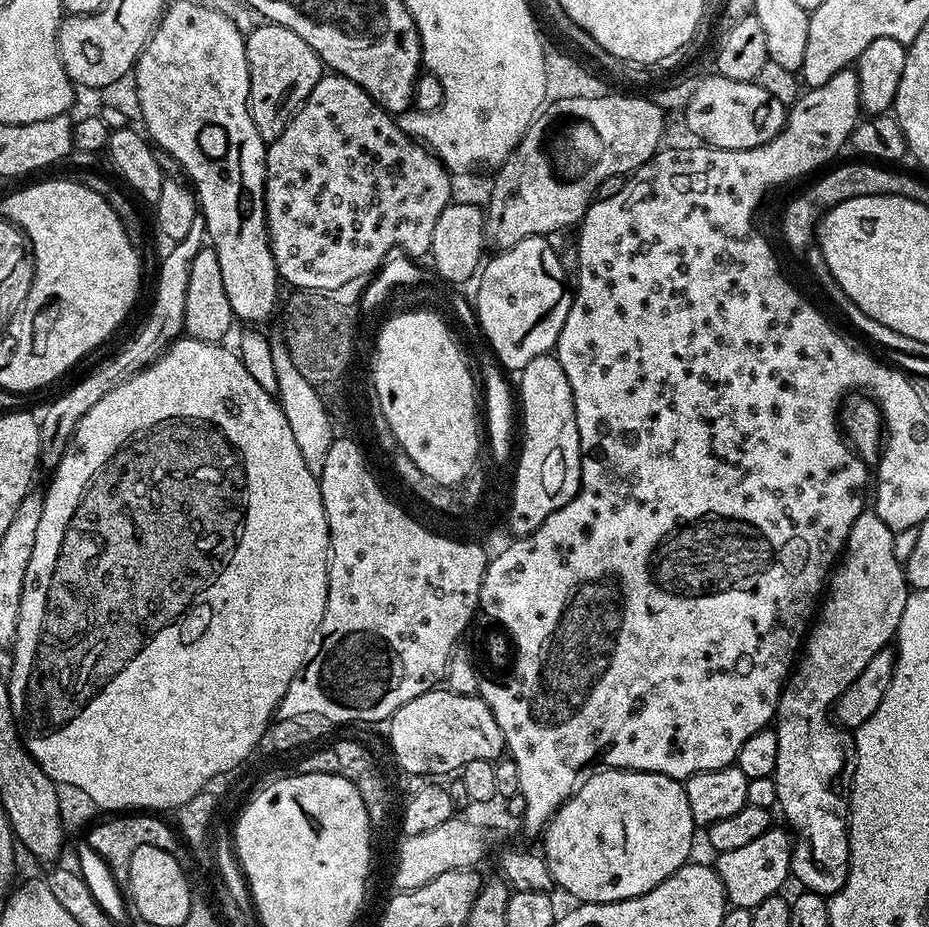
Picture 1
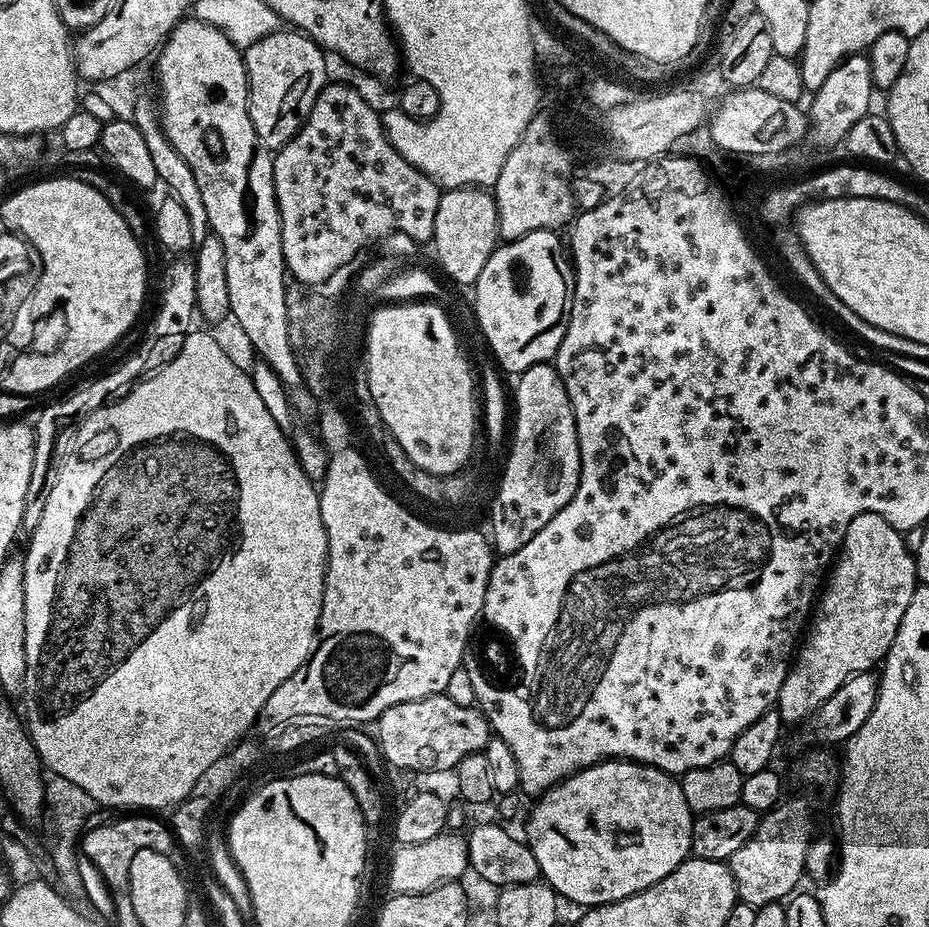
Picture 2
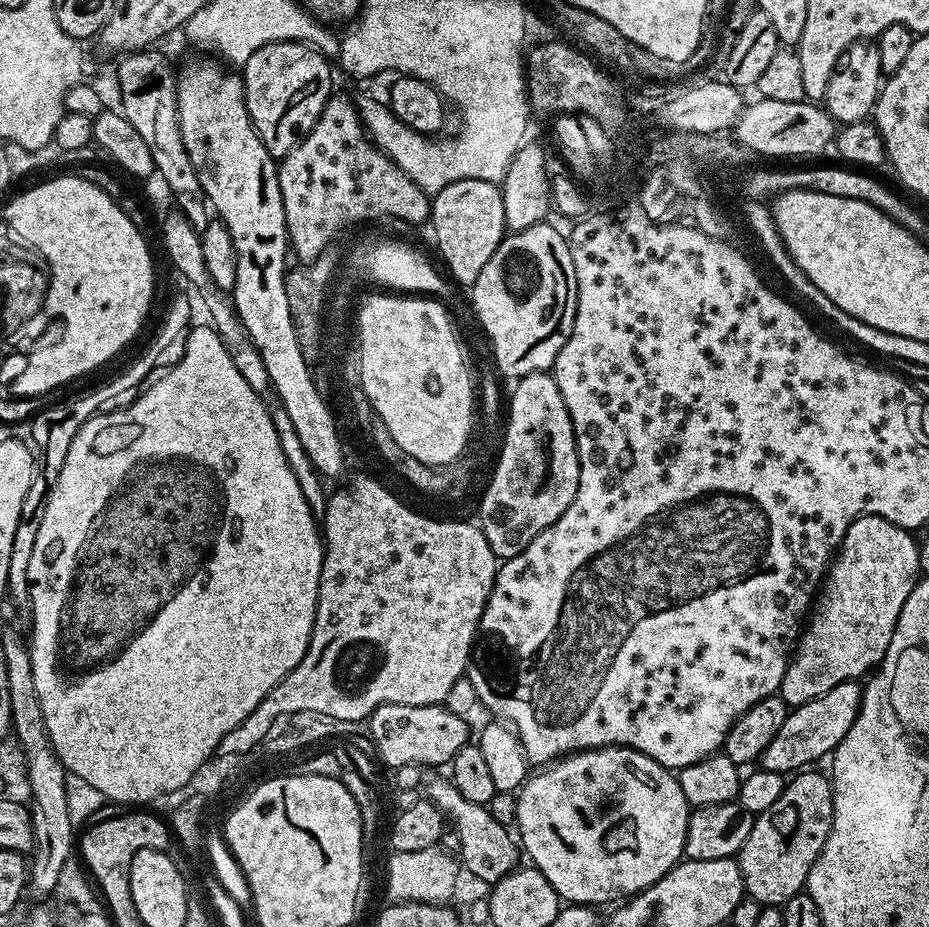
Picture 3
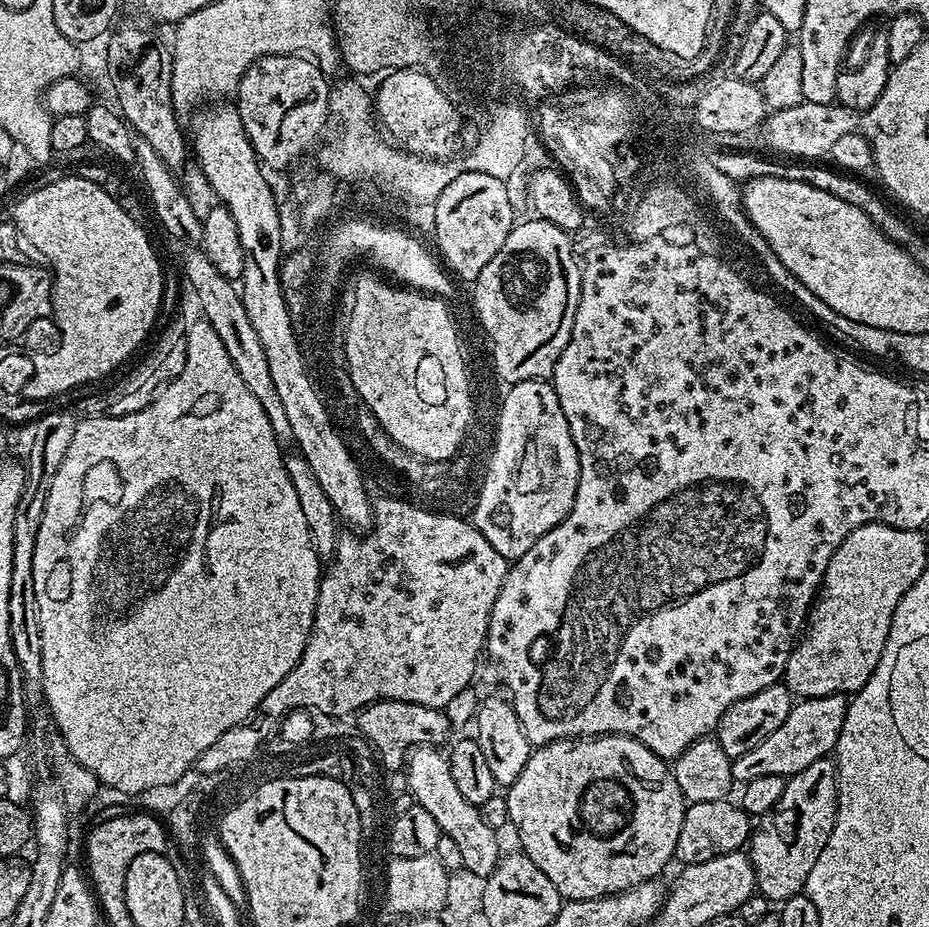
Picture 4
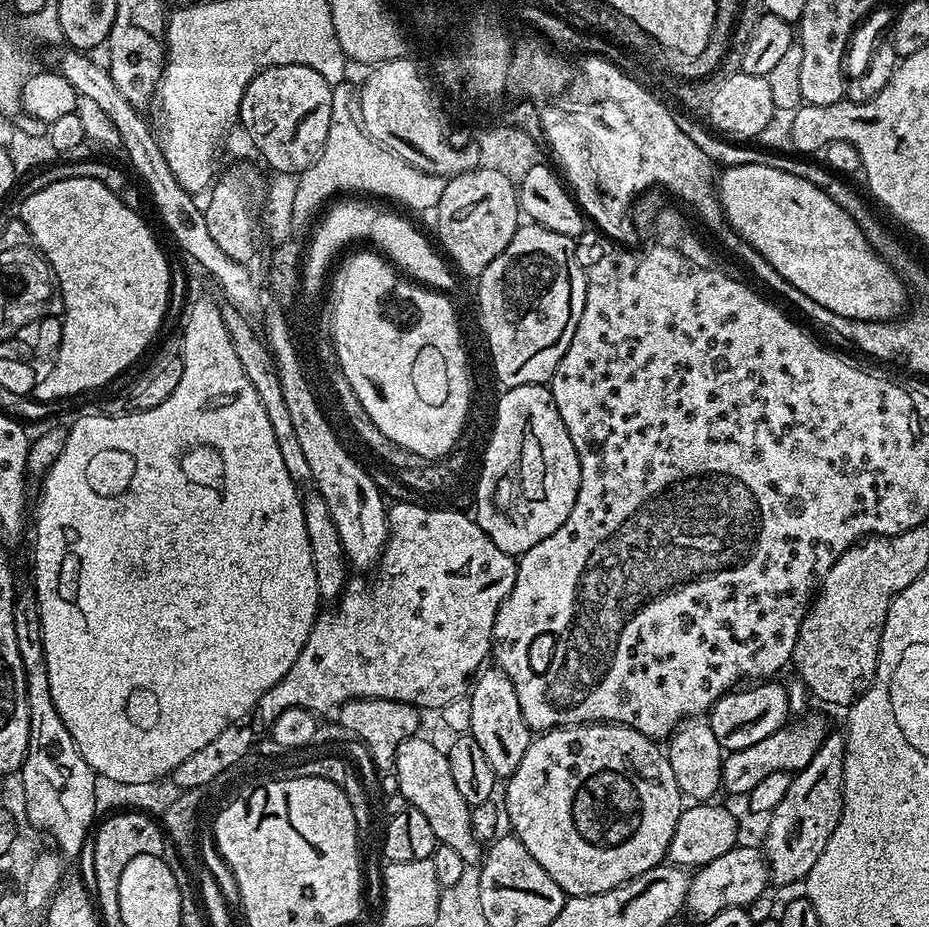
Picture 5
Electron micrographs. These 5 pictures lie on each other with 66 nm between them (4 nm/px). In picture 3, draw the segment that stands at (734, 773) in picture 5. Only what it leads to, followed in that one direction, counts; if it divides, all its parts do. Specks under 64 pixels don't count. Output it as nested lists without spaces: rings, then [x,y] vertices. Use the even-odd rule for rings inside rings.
[[[847,680],[810,702],[795,705],[789,711],[786,722],[782,722],[782,730],[774,733],[774,742],[766,746],[762,757],[763,771],[792,774],[835,752],[842,738],[846,738],[850,726],[854,726],[863,697],[863,687],[857,681]]]

